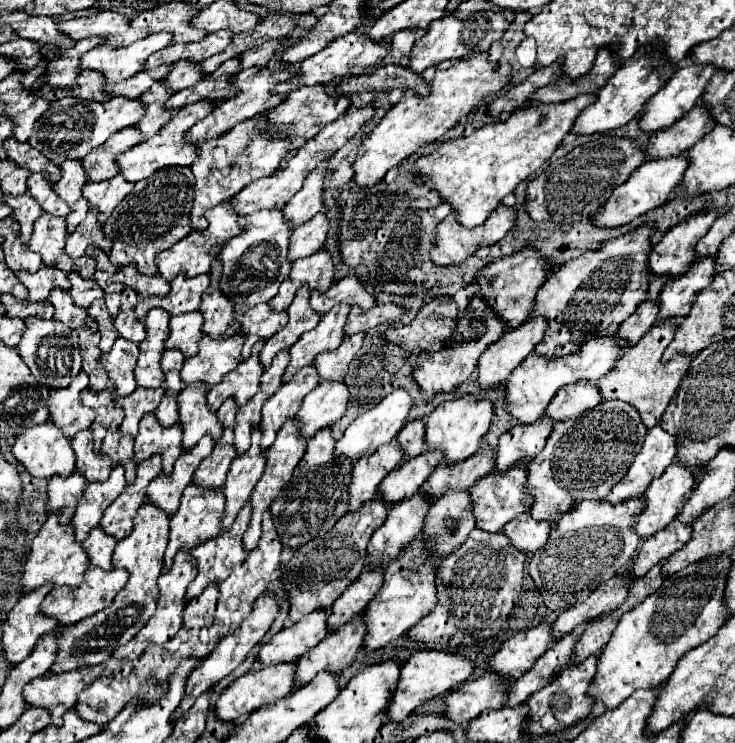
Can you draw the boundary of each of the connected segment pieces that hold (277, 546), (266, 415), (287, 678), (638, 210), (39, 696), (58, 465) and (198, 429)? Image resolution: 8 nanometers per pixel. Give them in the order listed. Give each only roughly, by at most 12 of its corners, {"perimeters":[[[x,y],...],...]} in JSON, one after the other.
{"perimeters":[[[271,511],[243,565],[221,585],[209,637],[239,629],[281,567]],[[313,363],[263,405],[263,449],[319,385]],[[295,663],[247,671],[219,697],[223,721],[241,723],[251,711],[287,697]],[[687,153],[649,159],[593,221],[617,227],[681,187]],[[103,663],[47,673],[23,687],[29,705],[61,725],[77,695],[105,673]],[[51,421],[29,427],[13,455],[35,477],[75,471],[71,439]],[[189,383],[179,395],[183,449],[205,433],[223,433],[207,403],[207,383]]]}

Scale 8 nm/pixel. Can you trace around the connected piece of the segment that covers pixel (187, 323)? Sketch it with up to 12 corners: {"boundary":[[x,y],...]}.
{"boundary":[[203,313],[173,315],[165,349],[197,353]]}

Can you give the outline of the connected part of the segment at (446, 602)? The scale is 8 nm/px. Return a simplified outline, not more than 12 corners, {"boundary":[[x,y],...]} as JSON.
{"boundary":[[473,529],[409,631],[431,647],[497,635],[527,553]]}

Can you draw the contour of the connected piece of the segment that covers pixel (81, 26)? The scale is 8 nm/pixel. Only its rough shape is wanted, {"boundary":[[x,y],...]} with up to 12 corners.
{"boundary":[[99,9],[89,17],[61,21],[61,31],[77,41],[107,37],[123,47],[147,37],[127,15]]}

